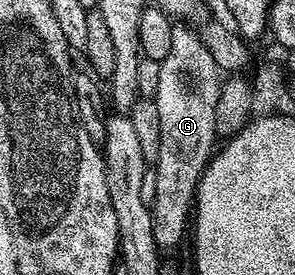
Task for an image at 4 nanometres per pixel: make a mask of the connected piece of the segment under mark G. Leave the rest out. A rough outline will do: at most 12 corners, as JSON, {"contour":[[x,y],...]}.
{"contour":[[173,28],[154,95],[150,208],[161,251],[189,232],[217,144],[222,70]]}

